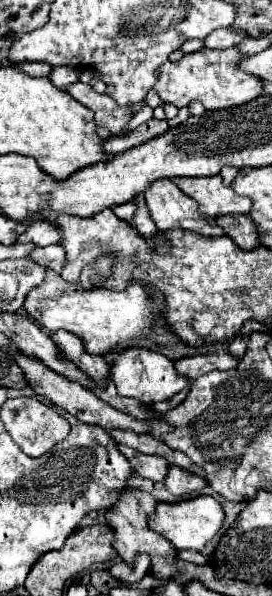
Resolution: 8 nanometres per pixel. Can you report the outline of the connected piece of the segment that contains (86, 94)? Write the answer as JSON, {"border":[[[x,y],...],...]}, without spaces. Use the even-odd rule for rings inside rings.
{"border":[[[74,82],[66,86],[66,92],[74,96],[80,104],[90,108],[96,114],[96,124],[108,128],[112,134],[120,134],[126,122],[132,118],[128,106],[118,106],[110,96],[92,90],[90,84]]]}

